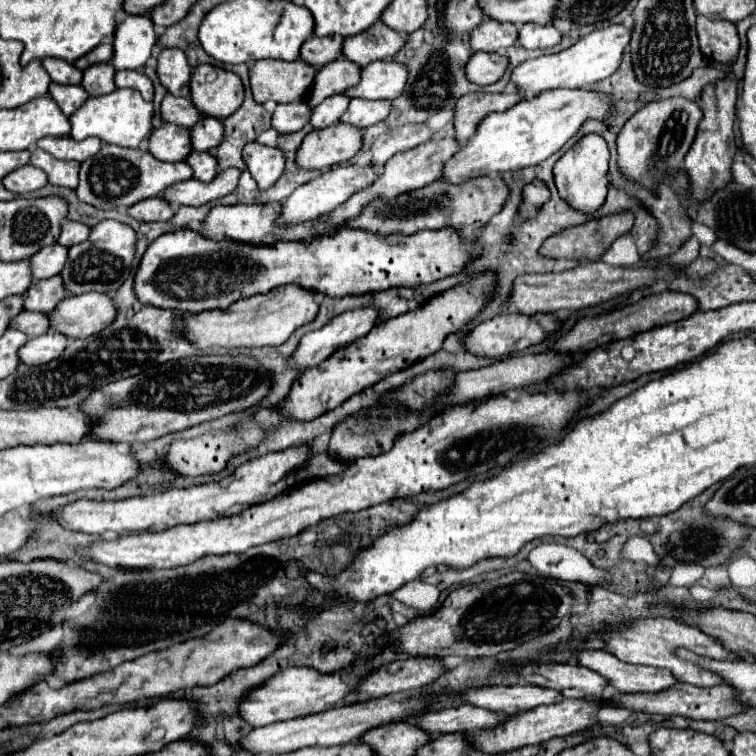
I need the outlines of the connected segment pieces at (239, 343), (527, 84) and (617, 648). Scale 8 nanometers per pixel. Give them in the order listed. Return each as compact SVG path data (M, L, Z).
M281 285L269 291L267 295L255 295L253 299L243 299L239 303L233 303L229 309L221 311L203 311L203 313L187 313L183 315L183 321L177 321L177 329L187 335L199 349L207 349L213 345L225 347L225 349L239 349L239 347L263 347L263 345L281 345L285 343L291 333L311 323L317 315L317 301L313 293L297 287L297 285Z
M623 23L595 29L589 35L585 35L583 39L579 39L573 47L569 47L561 53L541 55L537 59L529 59L529 61L521 63L519 67L513 69L511 81L515 81L523 93L533 91L535 95L545 89L555 89L555 87L567 87L567 89L583 87L583 89L587 89L593 83L607 79L611 73L615 73L619 69L623 51L631 41L631 31L633 31L633 27L627 27Z
M657 617L657 619L639 619L633 625L619 627L619 629L615 629L615 631L611 631L607 635L607 651L611 651L615 657L619 657L625 663L653 665L653 667L671 669L673 675L679 681L691 683L691 685L697 685L697 687L715 687L715 685L723 683L721 675L717 675L717 673L713 673L709 669L703 669L701 665L697 665L693 661L679 659L675 655L675 651L681 649L681 647L693 651L695 655L717 659L717 661L741 661L741 657L737 653L733 653L731 649L727 649L719 639L713 639L711 635L703 633L701 629L697 629L693 625L687 625L687 623L681 623L677 619L663 619L663 617Z

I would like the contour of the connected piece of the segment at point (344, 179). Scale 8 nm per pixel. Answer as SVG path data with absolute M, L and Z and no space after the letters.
M367 163L367 165L339 165L339 167L333 167L333 169L325 171L321 177L297 187L289 195L289 199L283 203L283 213L281 213L277 223L279 225L301 223L301 221L307 221L307 219L317 219L317 215L327 215L327 213L335 211L335 207L345 203L357 191L363 191L363 189L371 187L371 183L377 177L379 177L379 171L371 163Z

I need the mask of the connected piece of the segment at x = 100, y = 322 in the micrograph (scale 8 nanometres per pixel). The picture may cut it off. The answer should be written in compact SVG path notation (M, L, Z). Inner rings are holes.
M83 293L65 297L59 307L49 313L51 327L73 339L85 339L101 333L117 319L117 305L107 293Z

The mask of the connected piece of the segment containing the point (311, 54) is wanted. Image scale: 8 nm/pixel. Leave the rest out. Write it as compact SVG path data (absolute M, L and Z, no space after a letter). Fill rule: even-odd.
M313 35L301 45L303 61L307 61L313 67L323 67L339 59L341 55L343 55L343 37L339 35L331 35L327 39Z

